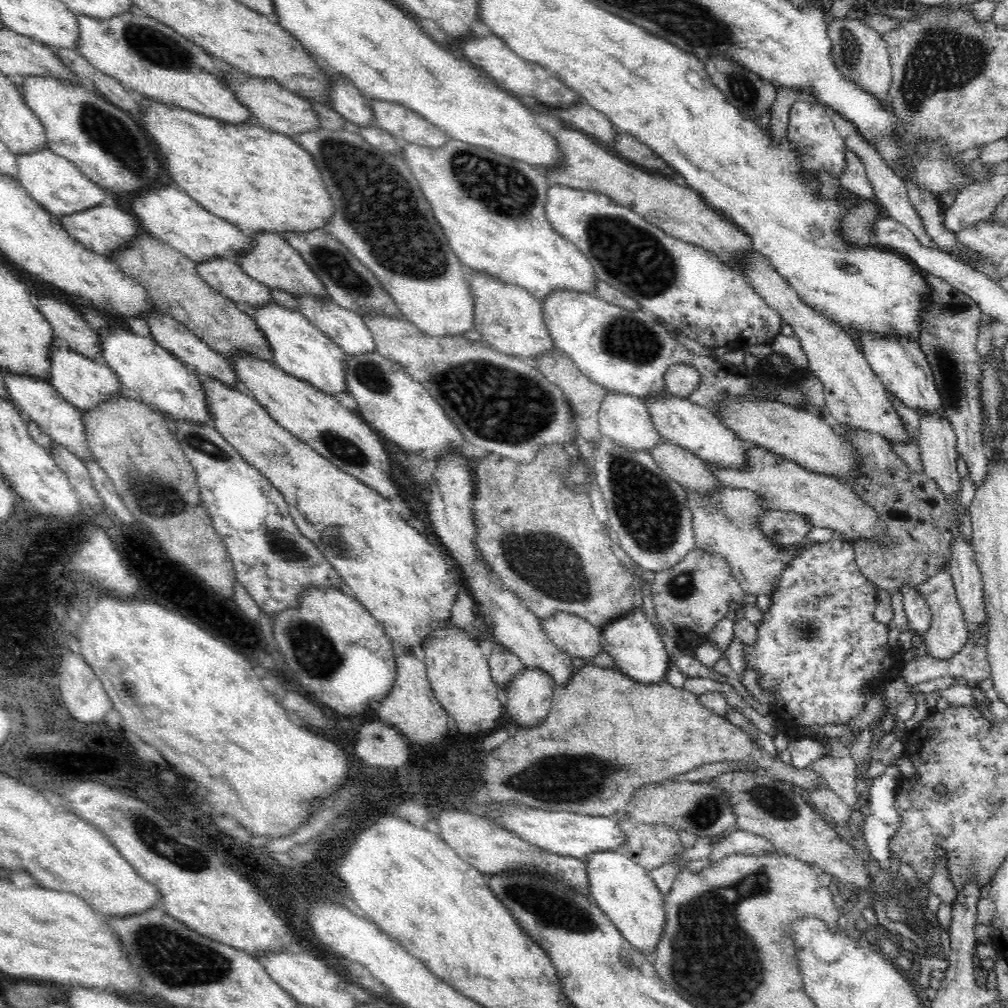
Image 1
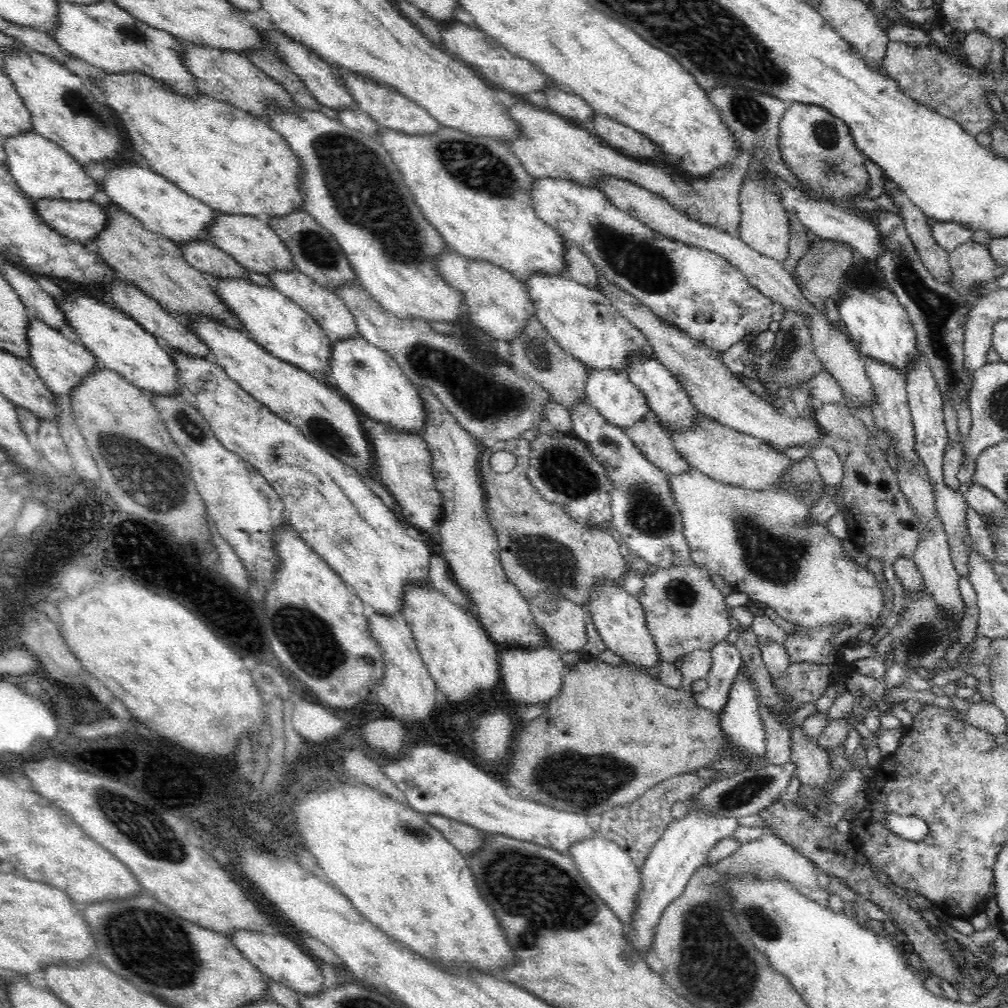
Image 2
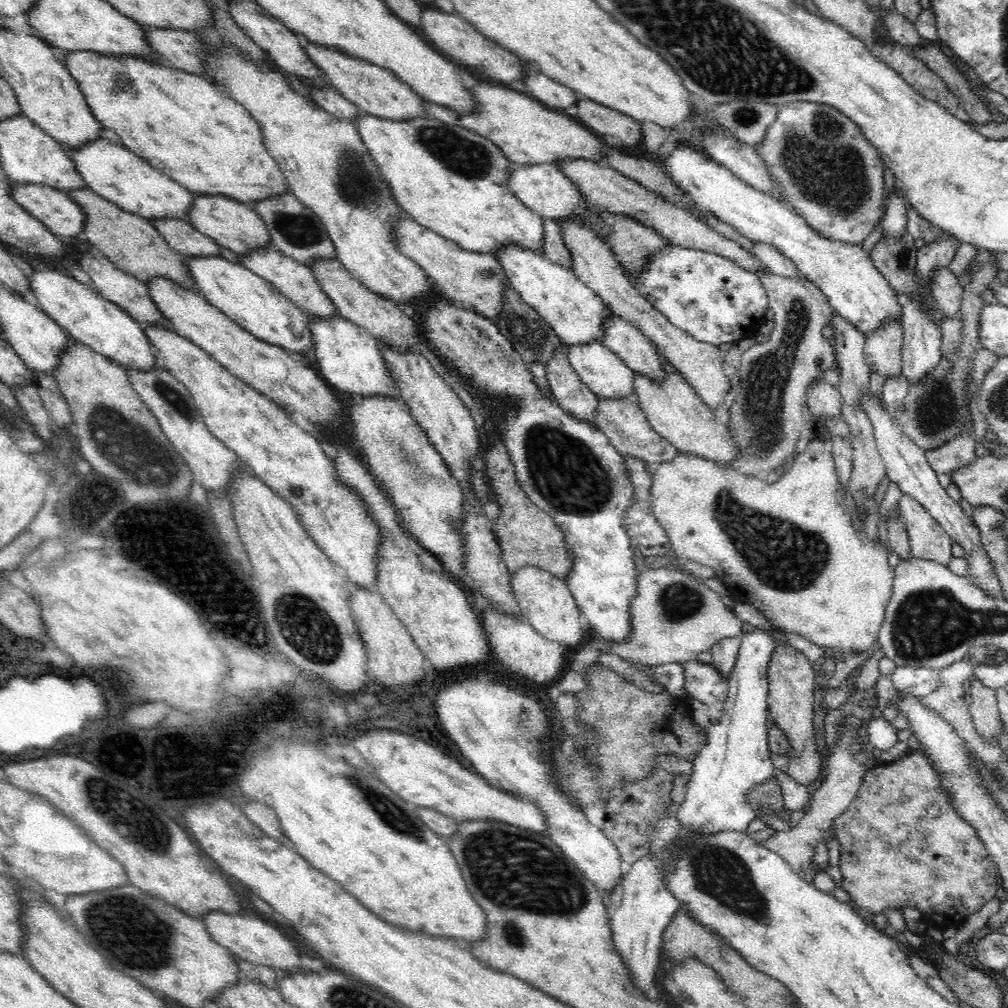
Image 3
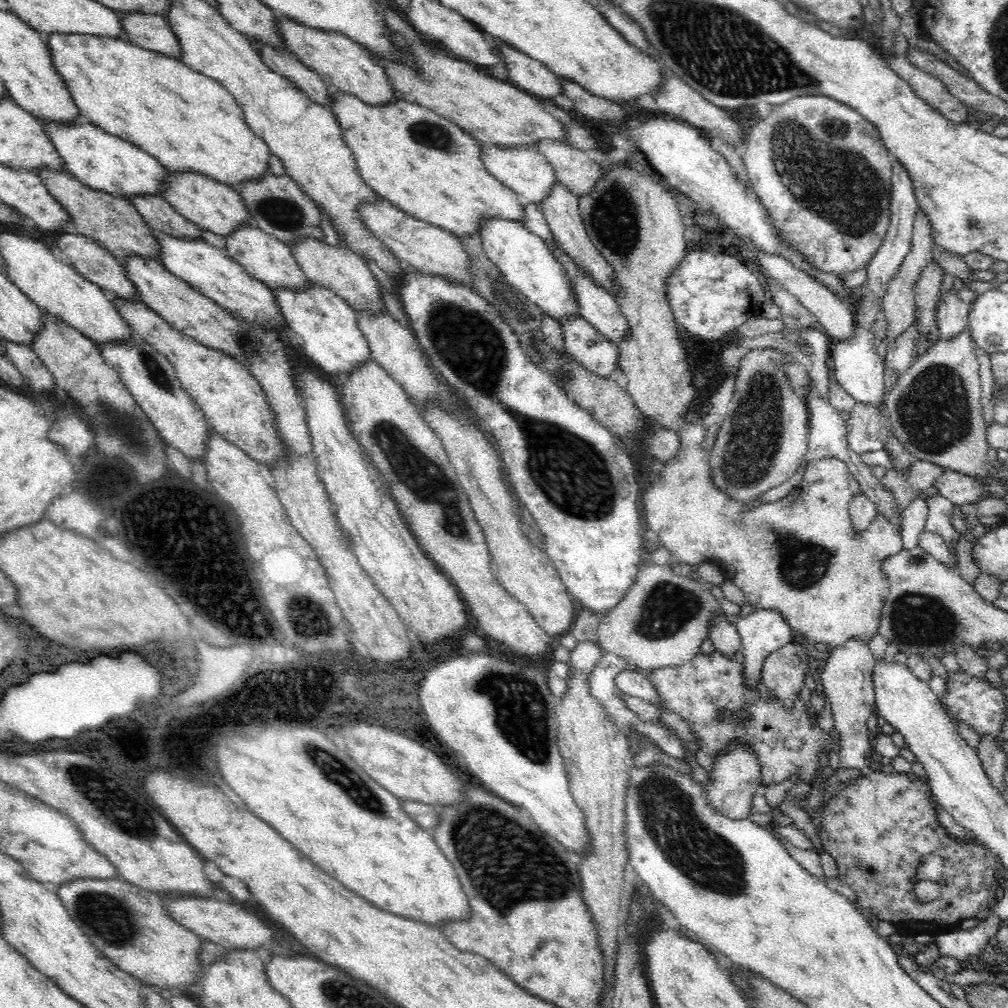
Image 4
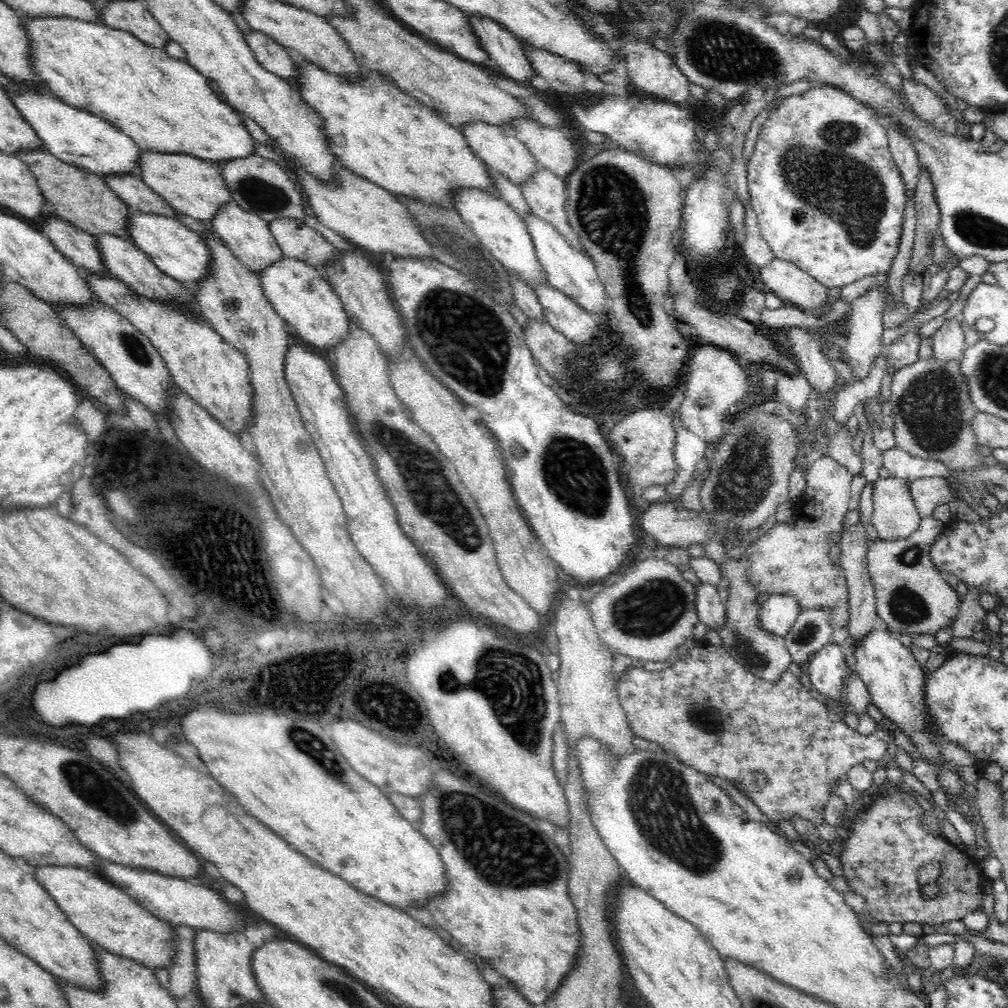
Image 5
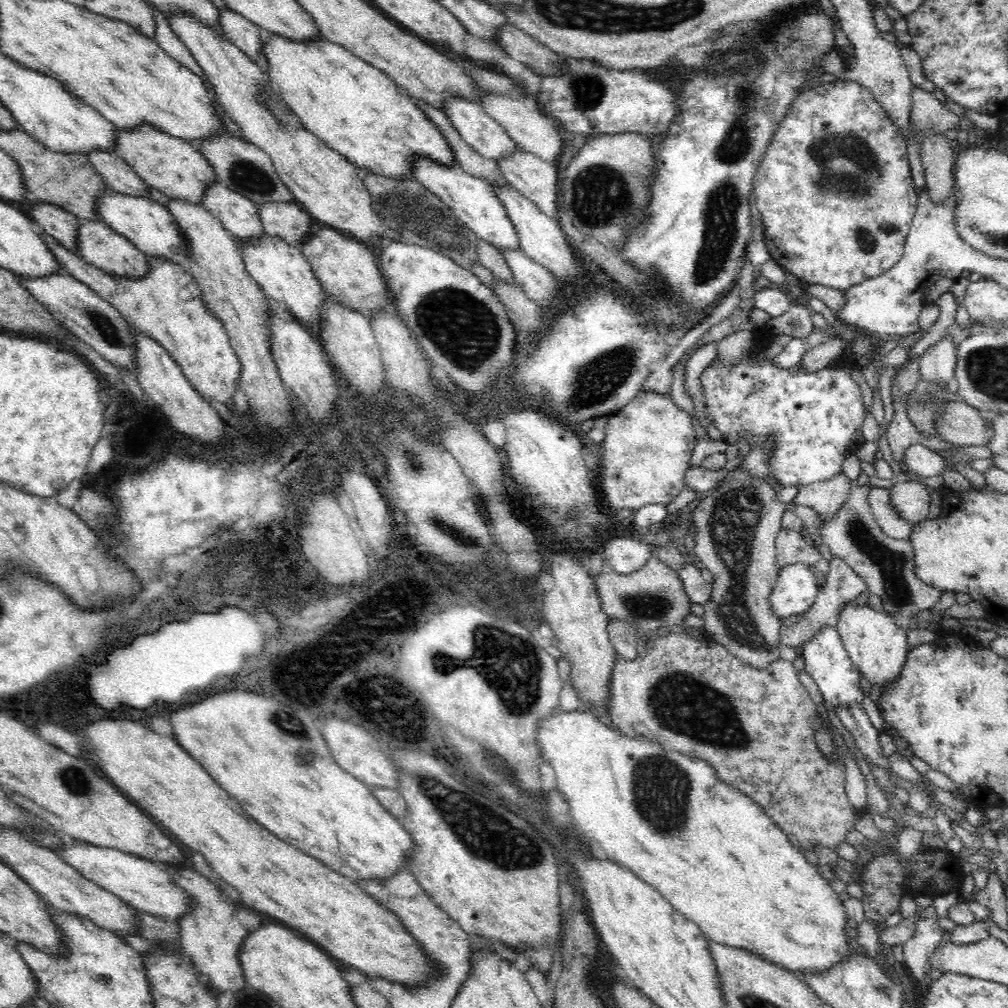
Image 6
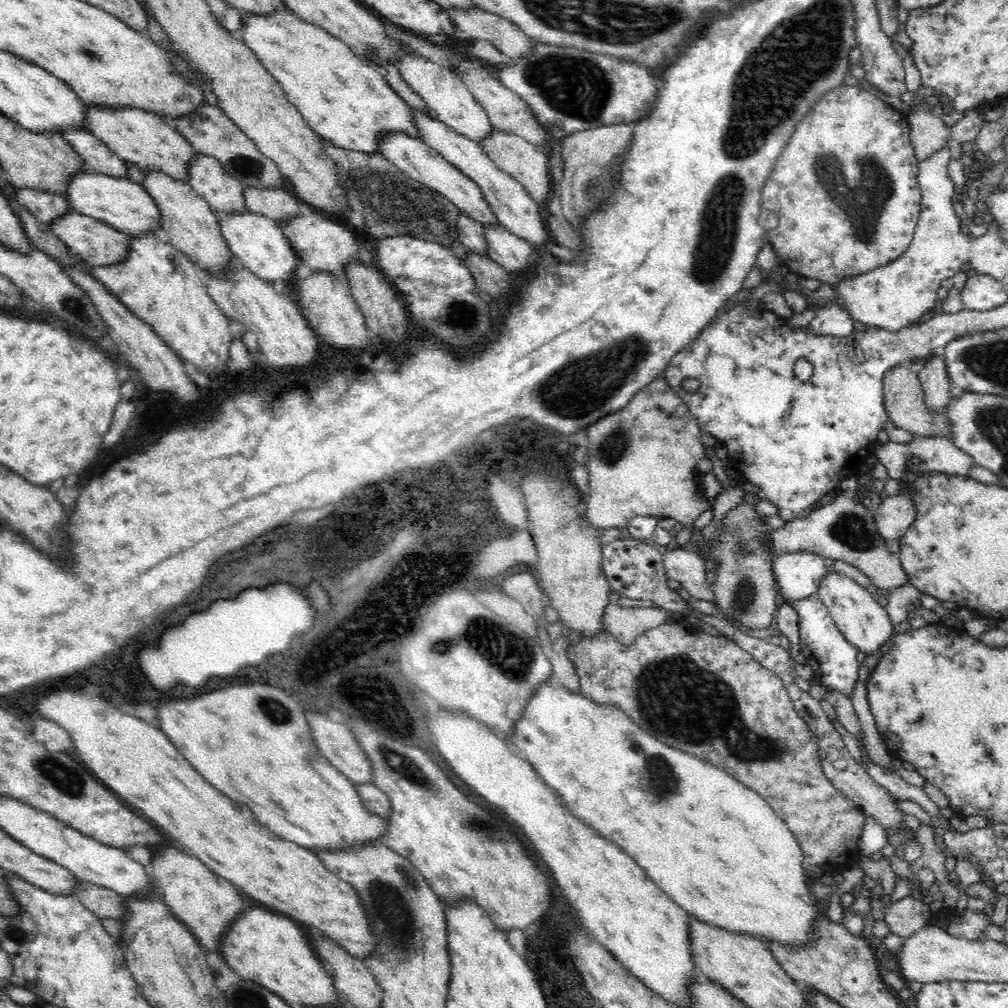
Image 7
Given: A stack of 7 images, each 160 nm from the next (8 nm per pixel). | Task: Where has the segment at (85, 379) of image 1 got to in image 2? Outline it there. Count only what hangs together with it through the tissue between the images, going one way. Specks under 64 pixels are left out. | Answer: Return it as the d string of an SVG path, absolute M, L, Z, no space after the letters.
M30 314L28 327L28 340L30 343L30 356L34 370L40 375L44 384L56 395L71 395L71 390L97 366L95 356L76 338L66 335L62 331L46 325L38 317Z

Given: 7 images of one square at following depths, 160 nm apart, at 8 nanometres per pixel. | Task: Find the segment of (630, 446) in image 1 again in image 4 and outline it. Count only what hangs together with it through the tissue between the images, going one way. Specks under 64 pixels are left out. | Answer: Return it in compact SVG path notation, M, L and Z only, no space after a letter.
M582 315L561 322L565 350L578 363L600 377L610 377L619 367L619 348L598 332Z

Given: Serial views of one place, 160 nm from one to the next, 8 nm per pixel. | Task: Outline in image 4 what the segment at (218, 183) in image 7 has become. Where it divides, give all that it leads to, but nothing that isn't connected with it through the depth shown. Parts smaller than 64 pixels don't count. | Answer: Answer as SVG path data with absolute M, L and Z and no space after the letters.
M254 224L236 227L231 233L225 236L225 249L228 256L234 259L252 277L262 281L274 292L277 288L298 289L303 293L308 278L300 268L298 261L292 254L291 248L280 239L261 231L260 227Z

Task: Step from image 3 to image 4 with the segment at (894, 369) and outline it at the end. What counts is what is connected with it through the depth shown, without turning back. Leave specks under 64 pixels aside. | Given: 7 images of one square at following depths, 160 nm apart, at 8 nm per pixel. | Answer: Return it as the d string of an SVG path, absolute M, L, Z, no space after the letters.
M919 209L913 225L911 249L905 256L896 276L890 281L888 292L886 292L886 296L882 300L882 313L880 316L887 320L887 346L892 341L895 341L897 336L900 336L914 322L914 308L916 308L916 303L914 303L914 288L916 288L916 280L920 278L924 268L933 260L932 244L934 244L934 239L932 238L932 227L930 227L928 215Z

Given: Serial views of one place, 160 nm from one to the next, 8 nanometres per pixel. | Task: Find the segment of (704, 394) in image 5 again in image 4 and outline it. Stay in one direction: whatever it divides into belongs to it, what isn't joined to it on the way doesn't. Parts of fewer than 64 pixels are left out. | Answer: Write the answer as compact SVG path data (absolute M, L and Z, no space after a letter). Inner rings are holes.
M702 398L696 404L696 412L694 412L696 416L684 423L684 430L679 434L681 441L679 452L672 460L663 464L660 477L655 479L650 488L644 492L642 499L639 500L644 509L644 518L646 518L645 522L648 528L658 534L661 546L665 547L673 555L673 558L676 558L676 562L690 565L708 562L718 565L724 572L724 578L731 579L742 590L745 600L754 604L755 609L774 609L774 611L778 611L778 614L784 616L784 619L788 621L788 625L792 627L792 632L804 633L804 637L808 639L810 644L815 645L817 642L824 642L831 649L835 649L836 647L842 647L852 637L860 637L862 641L869 641L874 635L878 634L877 630L879 629L884 601L889 595L889 577L883 573L881 567L883 560L903 550L900 527L890 523L884 517L884 513L878 511L875 519L864 532L855 532L852 519L849 516L849 501L852 500L852 486L855 484L855 481L844 461L838 460L834 456L824 456L824 458L818 458L818 460L812 460L813 462L808 463L801 484L798 487L794 487L787 497L783 499L773 503L760 503L759 506L755 507L745 506L745 504L732 500L725 492L715 487L709 457L706 458L708 452L701 447L707 430L702 418L702 408L704 408L706 402L708 402L708 398ZM915 458L910 464L910 472L896 474L895 470L890 470L884 478L880 478L879 482L882 488L894 495L896 504L903 513L916 500L916 496L932 487L934 480L944 472L946 469L928 463L928 460Z

